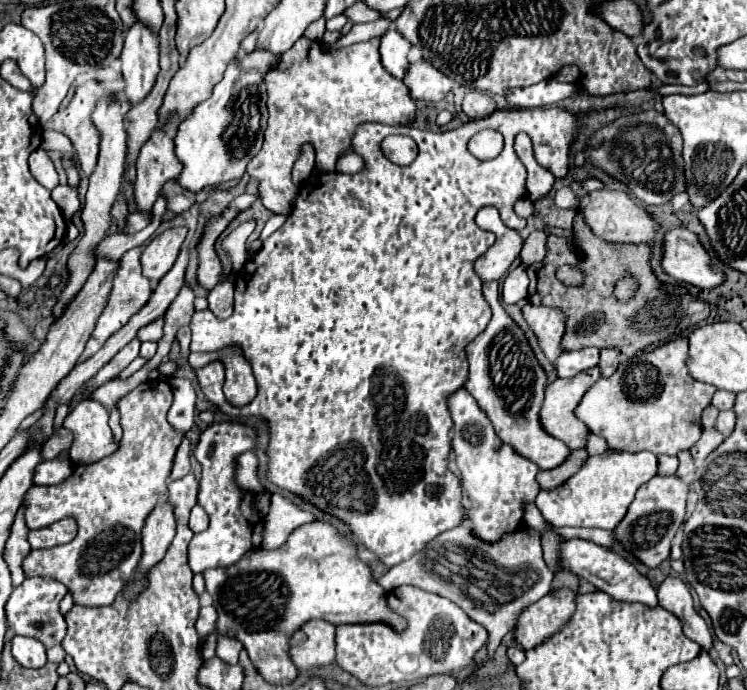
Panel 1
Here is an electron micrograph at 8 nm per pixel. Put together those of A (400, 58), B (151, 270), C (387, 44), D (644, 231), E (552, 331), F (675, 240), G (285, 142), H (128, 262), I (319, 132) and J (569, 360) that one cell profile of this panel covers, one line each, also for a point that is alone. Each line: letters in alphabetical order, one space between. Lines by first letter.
A C
B
D
E
F
G I
H
J

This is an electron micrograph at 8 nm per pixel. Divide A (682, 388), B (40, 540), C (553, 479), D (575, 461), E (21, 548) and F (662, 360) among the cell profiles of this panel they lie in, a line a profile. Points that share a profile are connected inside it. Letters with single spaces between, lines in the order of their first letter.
A F
B
C D
E

